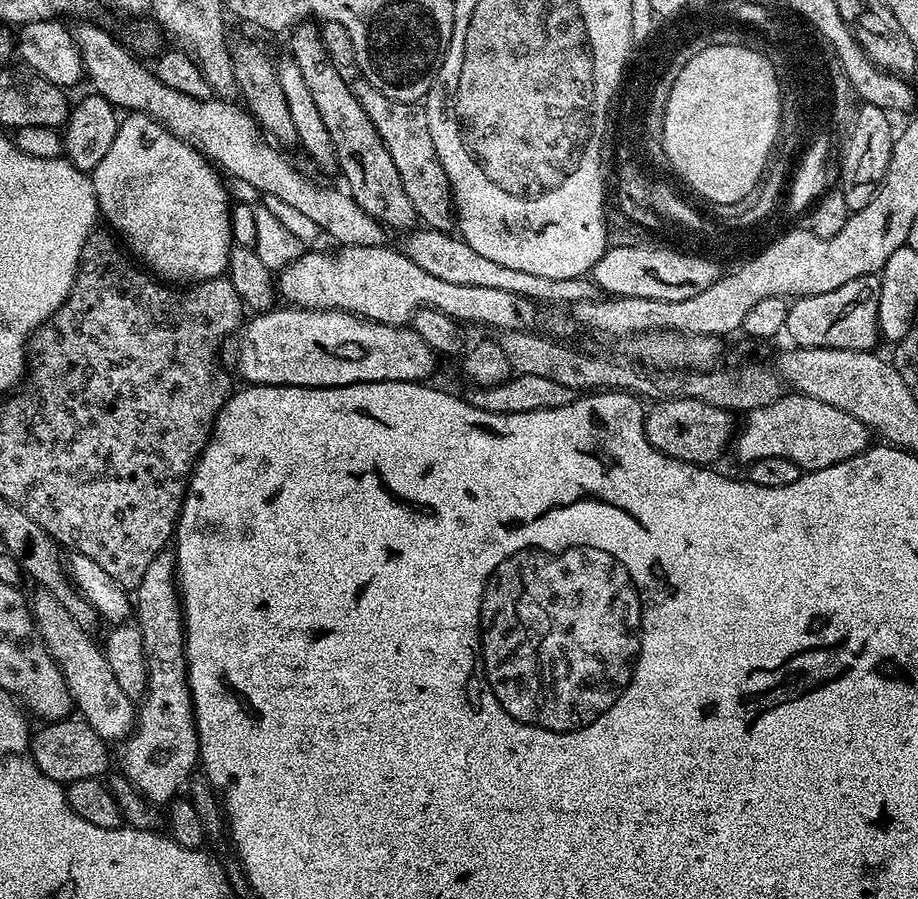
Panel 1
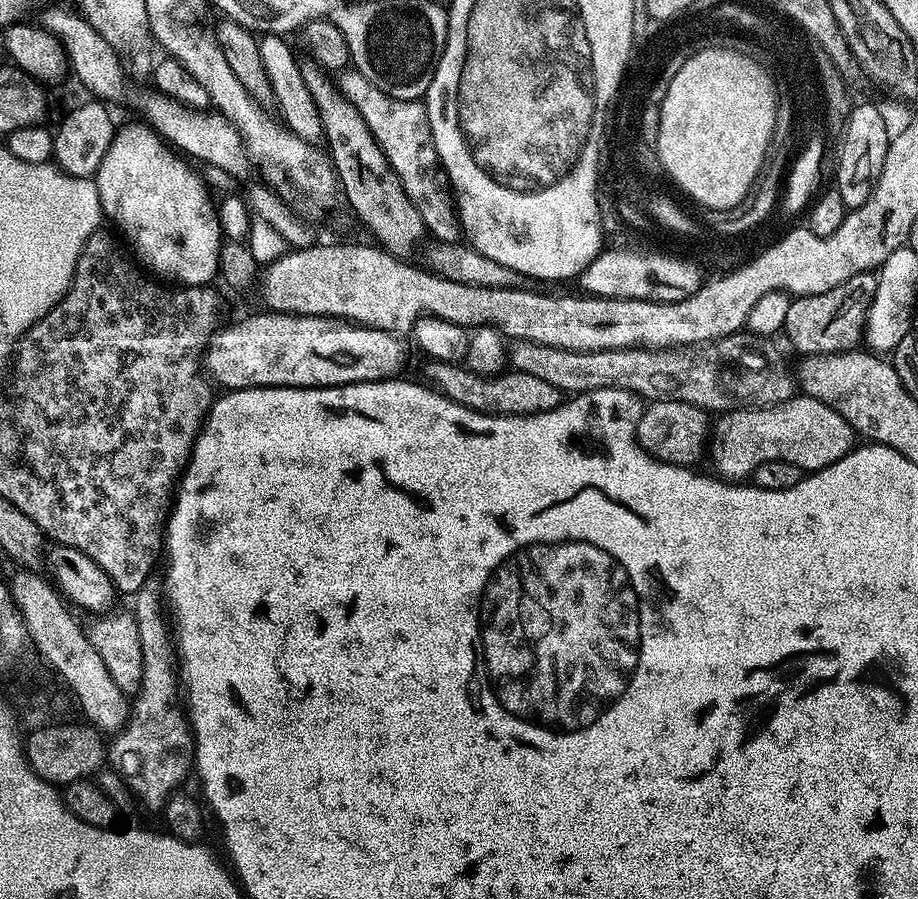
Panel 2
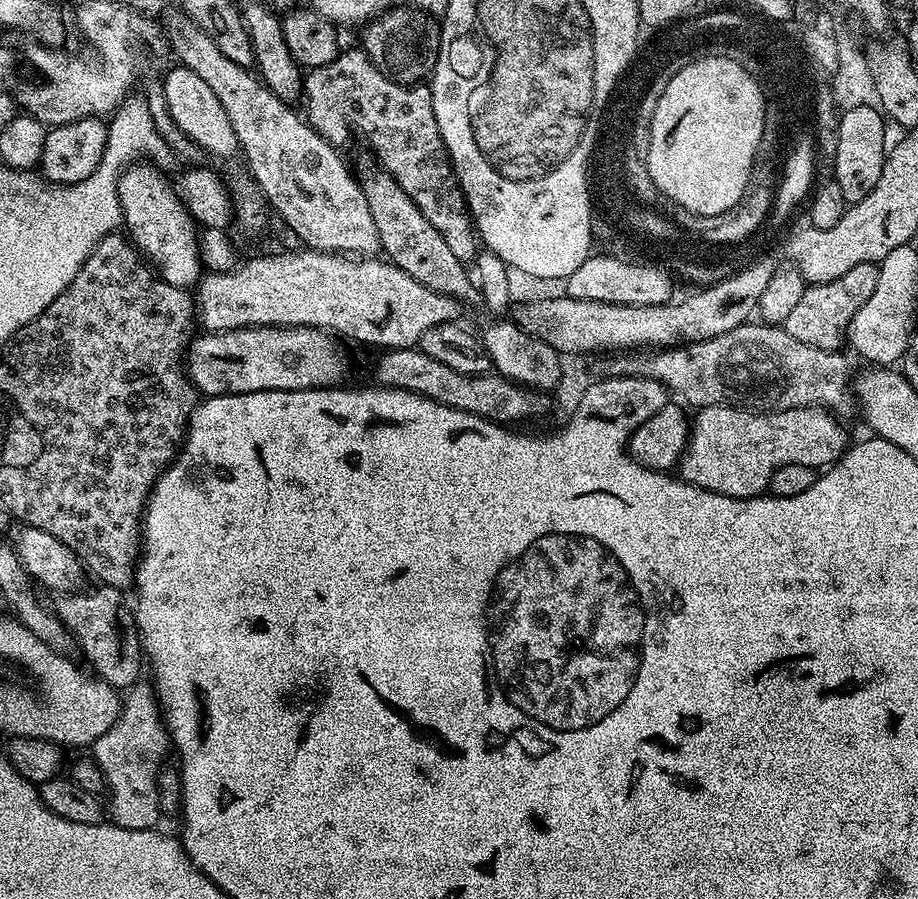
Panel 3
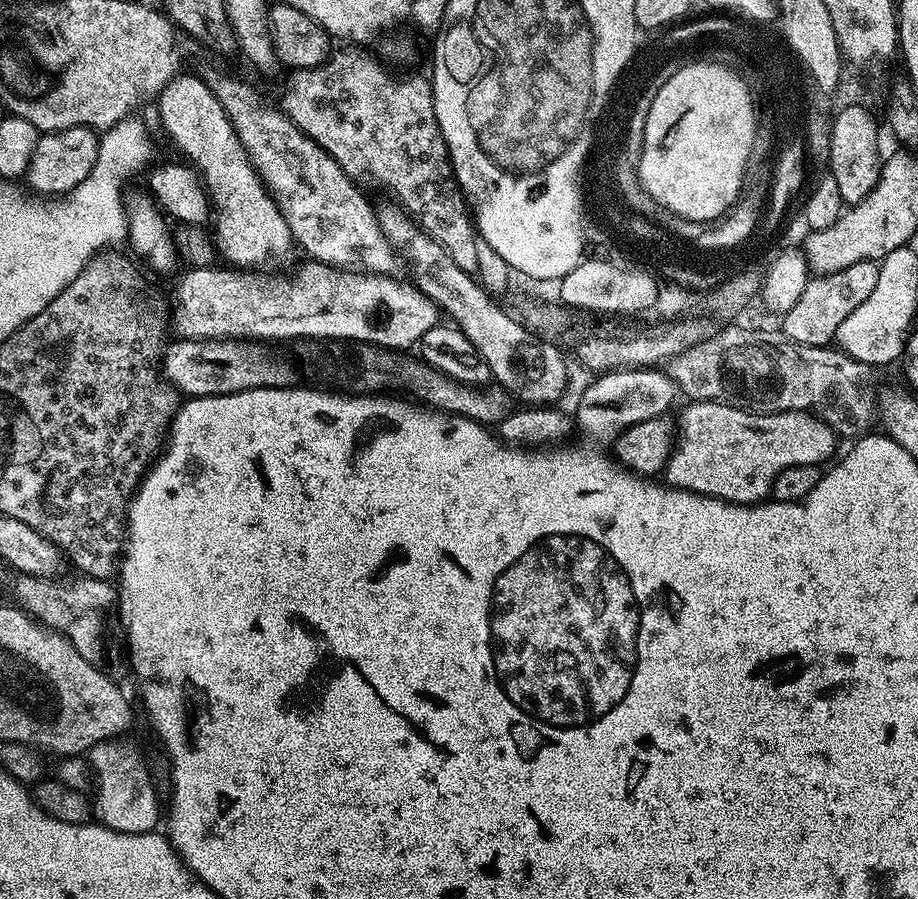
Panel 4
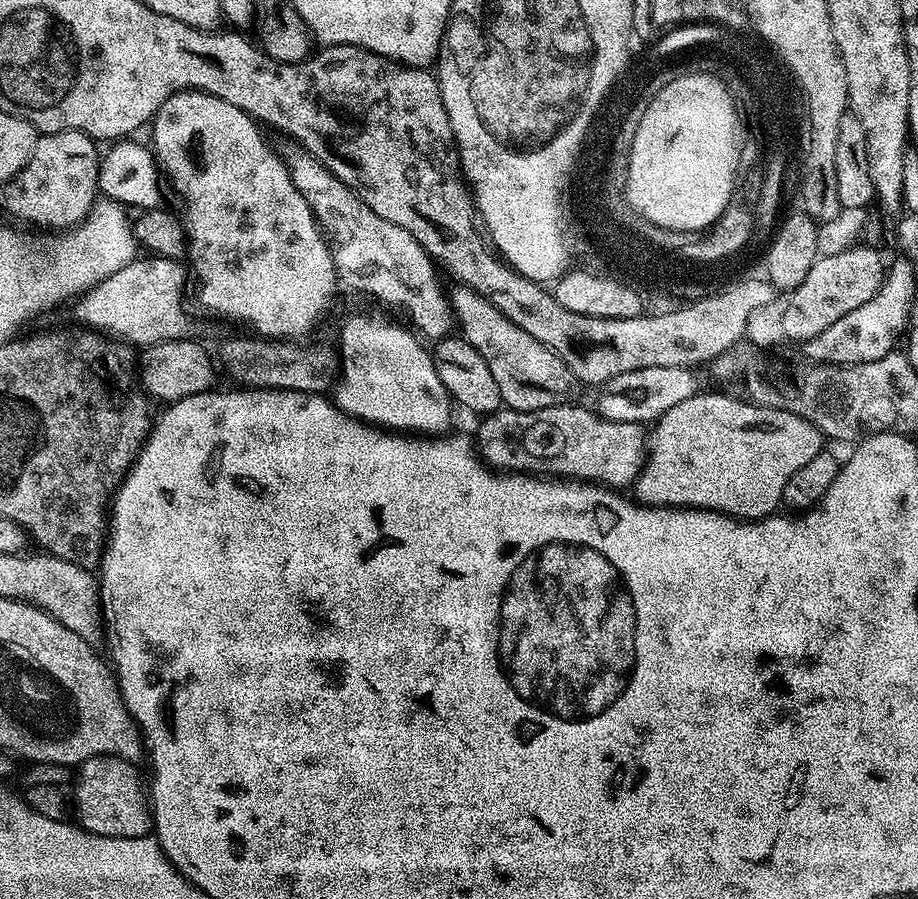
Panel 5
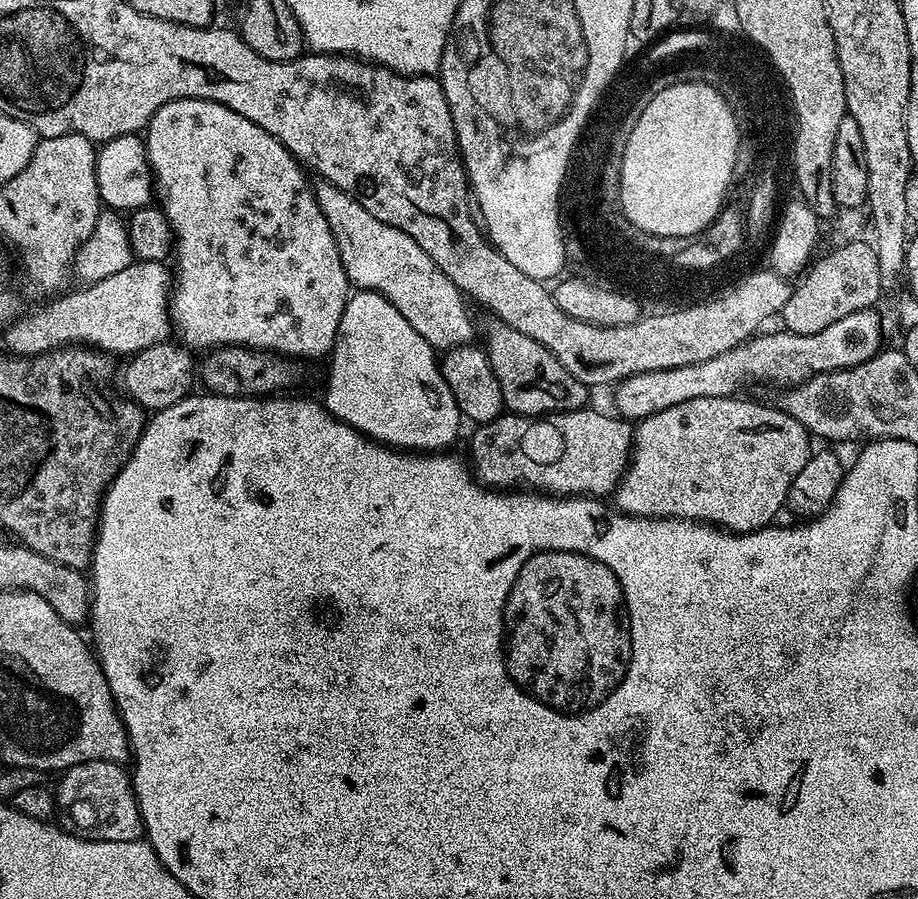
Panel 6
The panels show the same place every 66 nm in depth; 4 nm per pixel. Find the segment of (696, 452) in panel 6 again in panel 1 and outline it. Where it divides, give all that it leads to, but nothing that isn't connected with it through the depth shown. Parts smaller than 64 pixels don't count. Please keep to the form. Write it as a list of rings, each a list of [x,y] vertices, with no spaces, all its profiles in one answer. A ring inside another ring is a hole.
[[[782,394],[774,402],[756,408],[743,417],[744,425],[739,425],[734,436],[736,456],[744,466],[752,464],[758,458],[790,458],[804,472],[813,472],[823,468],[831,468],[838,462],[849,460],[860,455],[869,447],[870,430],[858,418],[830,406],[826,402],[818,402],[818,398],[810,398],[799,394]]]

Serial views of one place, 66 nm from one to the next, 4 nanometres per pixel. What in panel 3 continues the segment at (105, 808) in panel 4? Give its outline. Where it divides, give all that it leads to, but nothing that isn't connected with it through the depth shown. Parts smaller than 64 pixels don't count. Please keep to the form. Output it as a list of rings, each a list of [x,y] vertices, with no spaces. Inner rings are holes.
[[[137,682],[127,689],[122,700],[120,717],[102,738],[90,746],[90,755],[101,768],[107,784],[107,795],[112,795],[111,819],[119,828],[155,829],[160,820],[160,792],[156,789],[156,775],[164,755],[170,752],[168,726],[151,683]]]

